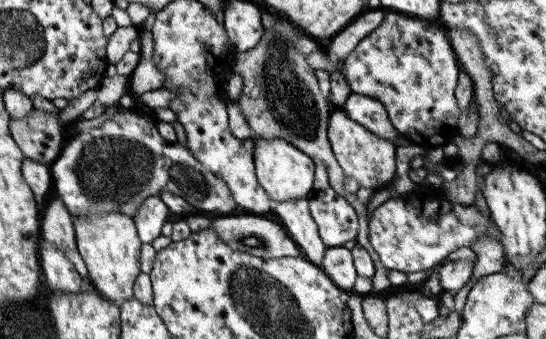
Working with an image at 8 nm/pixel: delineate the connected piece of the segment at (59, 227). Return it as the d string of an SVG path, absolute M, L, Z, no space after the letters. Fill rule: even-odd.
M53 192L50 195L50 198L45 202L44 207L40 207L41 216L40 216L40 231L42 239L49 241L51 244L54 244L64 255L67 257L75 268L78 270L78 273L87 281L89 281L89 273L84 264L84 260L80 257L76 247L76 238L74 233L73 226L73 215L66 209L64 202L56 195L56 192Z

